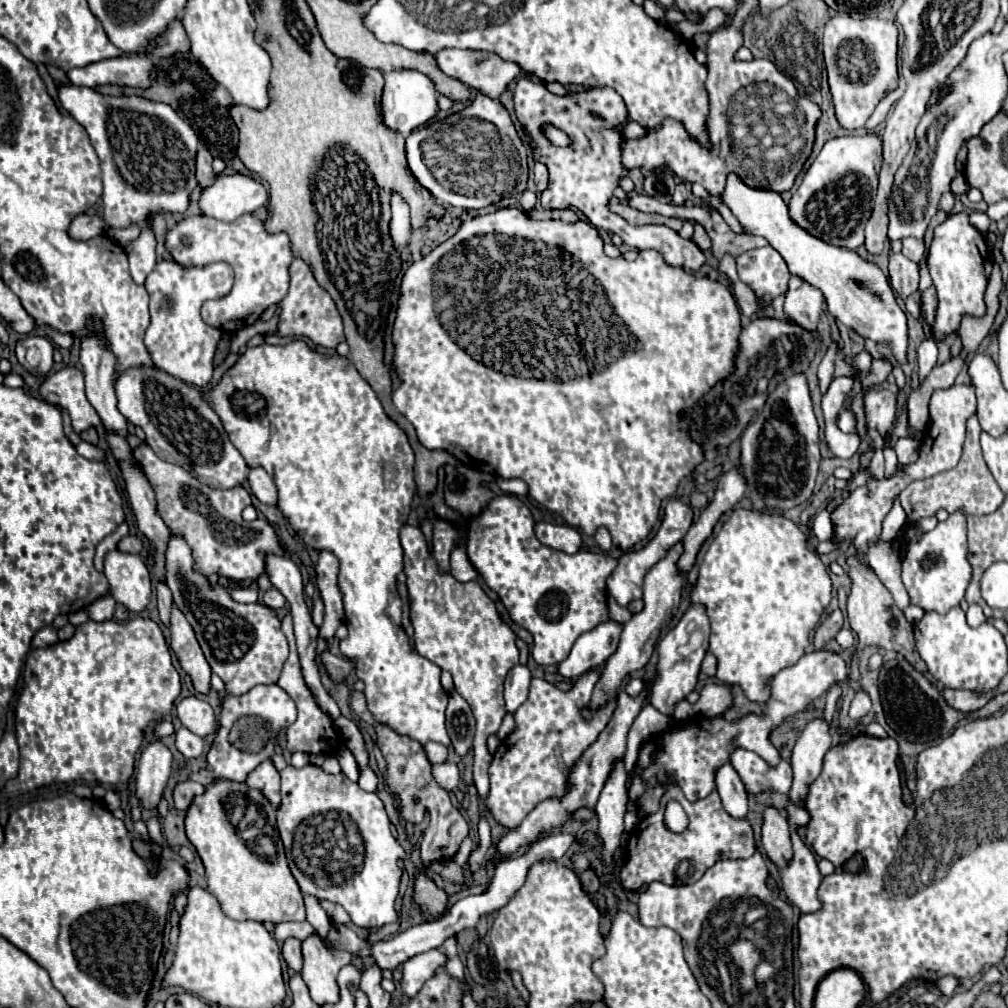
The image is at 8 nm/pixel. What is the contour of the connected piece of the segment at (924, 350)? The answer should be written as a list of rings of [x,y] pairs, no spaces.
[[[924,320],[924,340],[922,344],[918,346],[918,366],[920,366],[920,382],[928,376],[928,372],[936,366],[936,360],[938,360],[938,348],[930,336],[930,330],[928,330],[928,322]]]

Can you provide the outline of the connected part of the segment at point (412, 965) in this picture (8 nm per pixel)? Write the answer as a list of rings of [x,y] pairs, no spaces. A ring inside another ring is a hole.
[[[432,948],[428,952],[422,952],[420,956],[414,956],[412,960],[406,960],[404,962],[404,978],[402,978],[402,992],[412,998],[420,986],[432,978],[436,974],[438,968],[446,966],[448,962],[448,956],[444,952],[440,952],[438,948]]]

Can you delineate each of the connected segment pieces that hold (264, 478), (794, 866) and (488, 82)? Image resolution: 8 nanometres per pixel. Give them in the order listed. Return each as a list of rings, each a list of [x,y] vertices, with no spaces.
[[[250,468],[248,482],[250,482],[252,494],[254,494],[262,504],[278,506],[278,492],[276,492],[276,486],[274,486],[272,478],[270,478],[262,468]]]
[[[792,832],[792,848],[792,860],[784,868],[778,868],[784,894],[800,908],[800,912],[818,912],[822,908],[818,900],[818,886],[824,876],[818,870],[816,856],[802,842],[798,832]]]
[[[442,50],[436,54],[440,70],[470,88],[498,100],[508,84],[522,74],[514,62],[504,62],[500,56],[484,56],[476,50]]]

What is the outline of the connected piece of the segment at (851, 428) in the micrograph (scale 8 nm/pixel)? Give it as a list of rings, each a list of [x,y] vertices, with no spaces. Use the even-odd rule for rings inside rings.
[[[846,408],[846,410],[840,414],[838,428],[840,428],[842,432],[856,432],[856,426],[854,426],[854,414],[850,412],[850,408]]]

